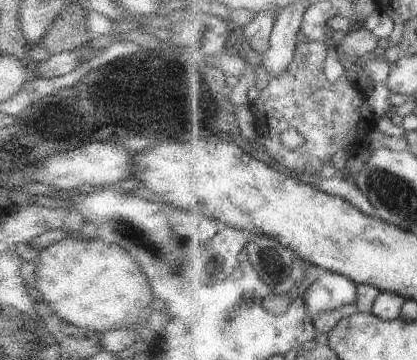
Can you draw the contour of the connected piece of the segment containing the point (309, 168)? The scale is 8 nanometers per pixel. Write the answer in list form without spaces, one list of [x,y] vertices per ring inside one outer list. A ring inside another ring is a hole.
[[[333,38],[327,41],[308,40],[299,42],[295,61],[291,63],[291,67],[279,77],[270,78],[268,86],[266,86],[254,103],[258,111],[261,111],[259,117],[259,131],[261,136],[259,143],[262,143],[270,157],[278,161],[281,165],[296,169],[301,173],[318,175],[325,165],[329,165],[333,161],[333,155],[339,151],[345,151],[347,147],[351,147],[357,139],[359,139],[359,127],[363,121],[363,105],[367,103],[367,97],[361,89],[357,89],[358,84],[348,78],[340,78],[337,82],[330,82],[325,73],[325,61],[329,57],[331,47],[335,46]],[[289,129],[297,129],[304,137],[306,142],[299,148],[289,149],[283,143],[283,133]]]

